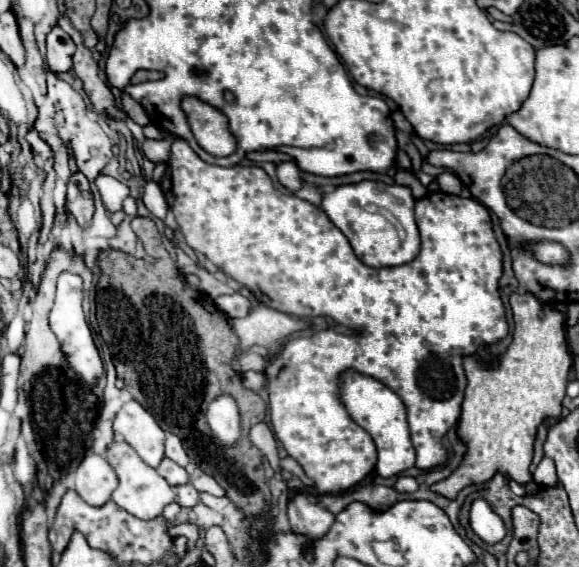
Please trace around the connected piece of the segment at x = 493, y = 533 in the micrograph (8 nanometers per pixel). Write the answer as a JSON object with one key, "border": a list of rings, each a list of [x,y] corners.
{"border":[[[483,498],[473,500],[469,510],[469,524],[471,530],[485,542],[485,544],[497,544],[505,538],[507,526],[499,514],[493,512],[491,504]]]}

